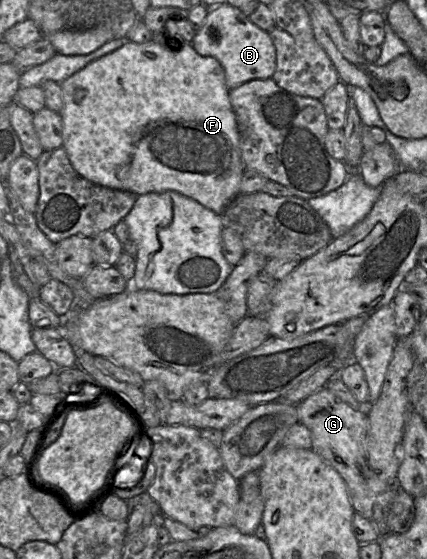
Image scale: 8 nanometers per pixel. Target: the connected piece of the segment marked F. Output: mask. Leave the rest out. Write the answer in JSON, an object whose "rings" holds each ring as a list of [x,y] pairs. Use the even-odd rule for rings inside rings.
{"rings":[[[127,40],[124,45],[122,45],[120,48],[117,50],[106,54],[97,60],[94,60],[93,62],[87,64],[83,69],[80,71],[76,72],[66,80],[64,80],[61,84],[61,90],[62,90],[62,99],[63,99],[63,108],[60,113],[61,118],[62,118],[62,138],[63,138],[63,148],[66,151],[68,158],[71,162],[71,165],[73,168],[85,179],[89,180],[92,183],[105,186],[108,188],[113,188],[113,189],[118,189],[118,190],[125,190],[125,191],[130,191],[138,196],[146,194],[146,193],[162,193],[166,191],[175,191],[178,192],[182,195],[185,195],[189,198],[192,198],[199,202],[201,205],[206,207],[207,209],[215,212],[216,214],[221,214],[224,209],[227,207],[227,205],[237,196],[240,194],[240,183],[242,180],[242,176],[246,170],[246,167],[244,165],[244,161],[242,158],[242,153],[241,153],[241,148],[240,148],[240,135],[238,131],[238,124],[236,120],[235,113],[232,109],[232,105],[230,102],[230,90],[226,84],[225,80],[225,72],[224,69],[221,65],[221,63],[214,57],[211,56],[202,56],[199,55],[195,49],[193,48],[191,43],[185,43],[184,41],[176,41],[180,45],[179,50],[171,50],[168,49],[164,46],[161,46],[153,41],[143,43],[143,44],[138,44],[134,43],[132,41]]]}

